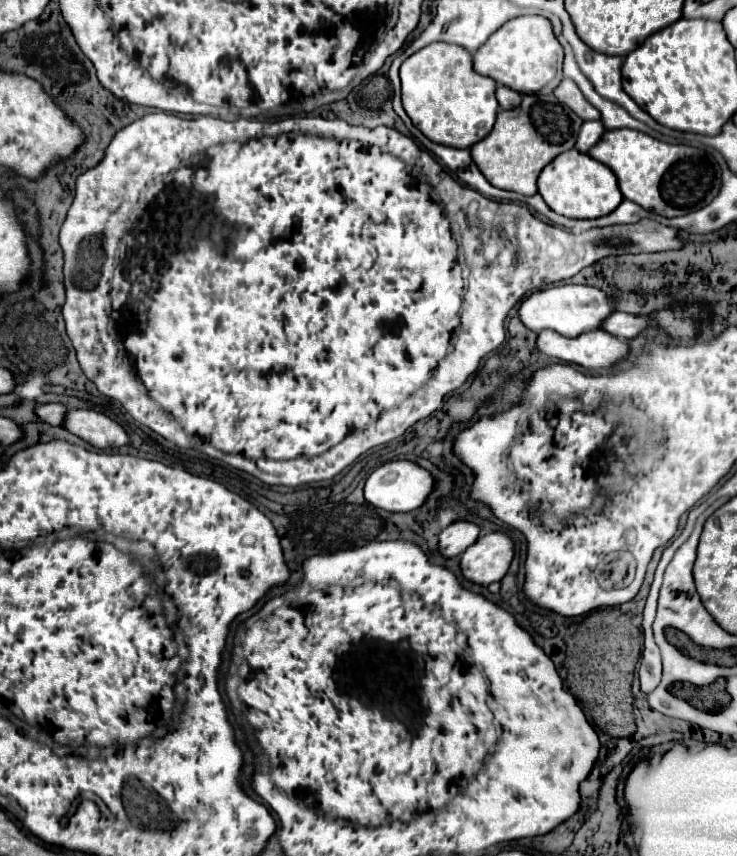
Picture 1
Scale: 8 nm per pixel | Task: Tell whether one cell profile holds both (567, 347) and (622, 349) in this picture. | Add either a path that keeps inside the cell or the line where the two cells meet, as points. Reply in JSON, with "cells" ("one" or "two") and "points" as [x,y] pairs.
{"cells":"one","points":[[594,344]]}

